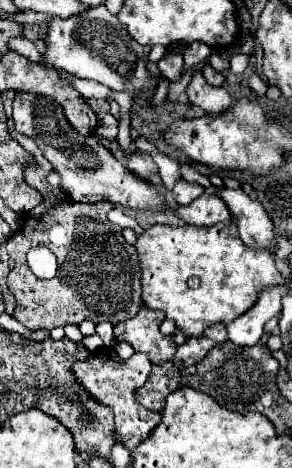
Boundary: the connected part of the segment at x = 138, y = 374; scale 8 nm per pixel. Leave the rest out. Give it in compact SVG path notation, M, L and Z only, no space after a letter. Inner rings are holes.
M103 347L99 351L93 351L89 359L75 363L75 377L77 381L101 403L109 405L115 413L115 431L117 439L123 441L129 449L135 449L159 423L159 413L149 411L135 399L135 391L141 387L141 383L147 381L151 371L151 361L145 353L135 353L131 359L123 361L111 347Z

